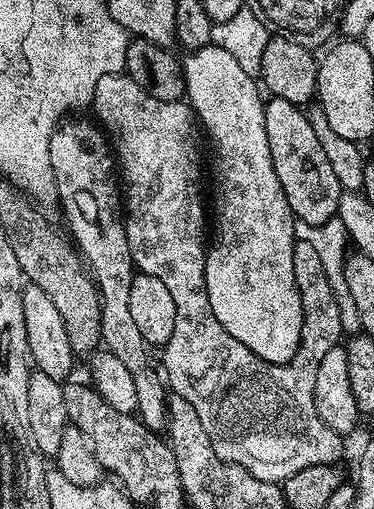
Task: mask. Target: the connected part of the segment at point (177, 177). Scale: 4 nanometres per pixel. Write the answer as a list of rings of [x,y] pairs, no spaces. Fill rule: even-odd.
[[[107,72],[97,78],[97,90],[93,90],[91,104],[99,115],[98,123],[109,137],[121,173],[121,184],[125,189],[127,241],[133,262],[138,271],[153,274],[153,278],[165,282],[173,298],[173,306],[177,306],[173,338],[169,338],[162,349],[161,368],[170,391],[185,398],[185,402],[197,410],[197,418],[201,418],[201,426],[205,426],[205,434],[209,434],[209,442],[213,442],[217,458],[249,470],[253,478],[279,484],[287,477],[318,464],[338,465],[344,437],[321,422],[315,409],[315,383],[321,358],[325,358],[329,350],[340,347],[345,329],[341,322],[341,306],[315,247],[304,240],[296,240],[293,246],[293,278],[297,278],[297,290],[301,294],[303,307],[303,337],[297,354],[290,364],[265,362],[257,358],[249,346],[237,342],[237,338],[233,338],[233,334],[229,334],[229,330],[217,322],[209,306],[209,294],[205,290],[207,248],[203,244],[205,188],[199,185],[199,148],[195,145],[197,120],[190,107],[177,100],[161,102],[153,98],[153,94],[141,90],[141,86],[137,86],[137,82],[130,80],[123,72]]]

